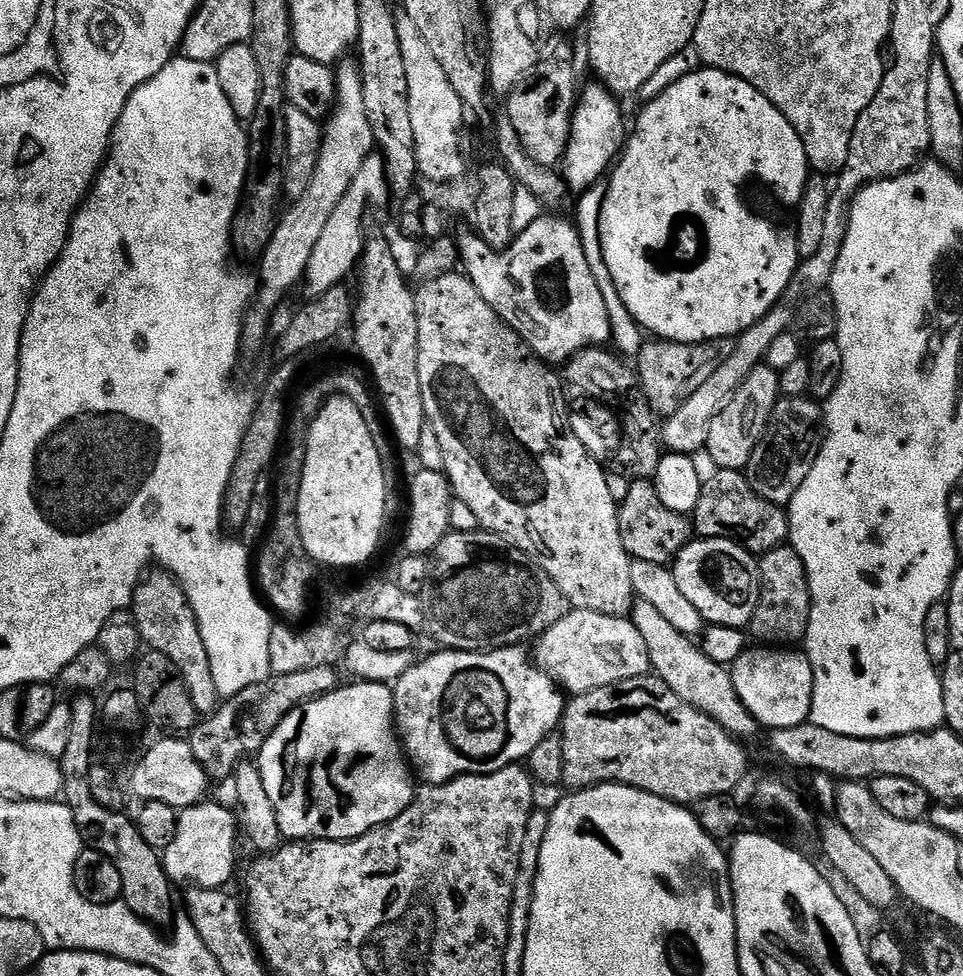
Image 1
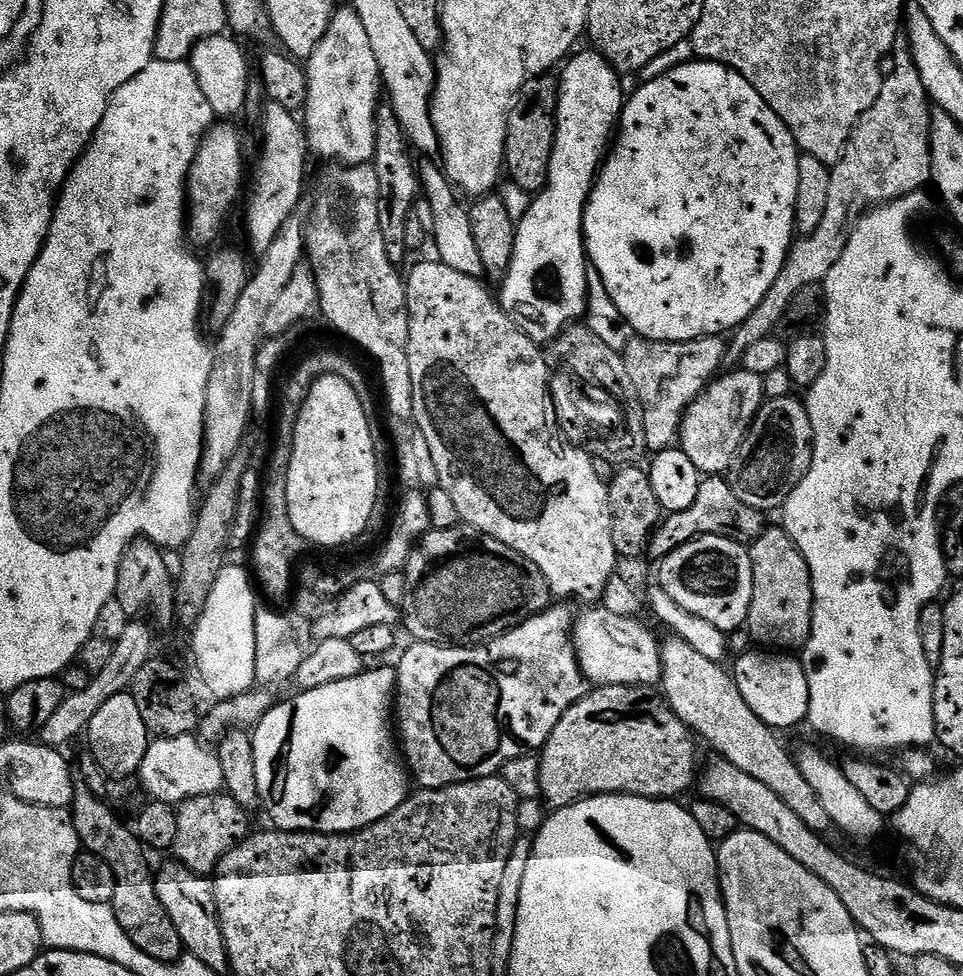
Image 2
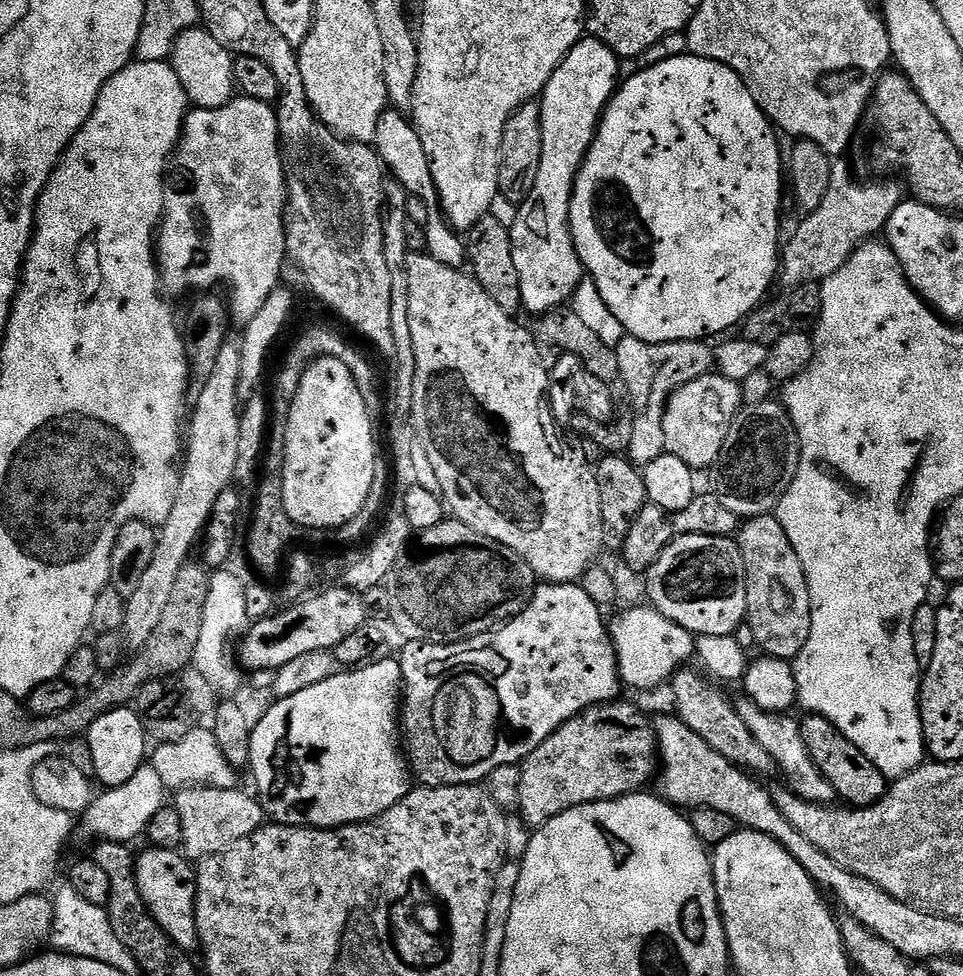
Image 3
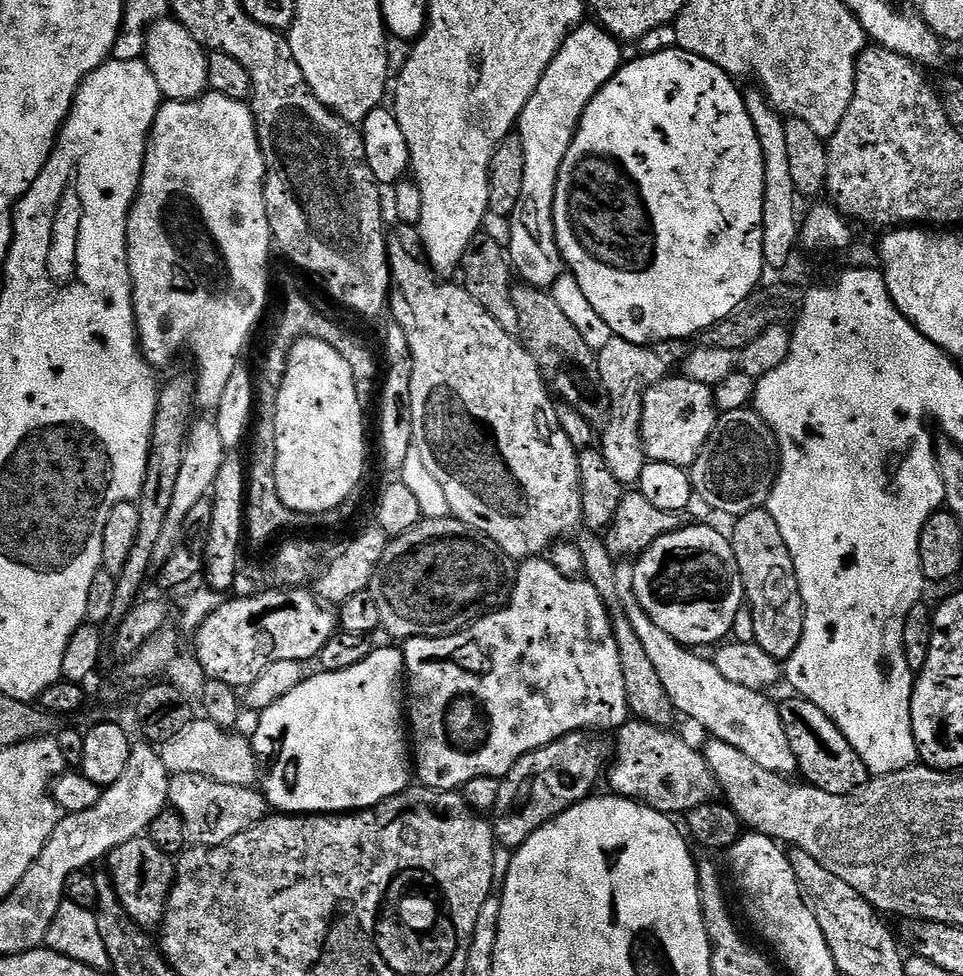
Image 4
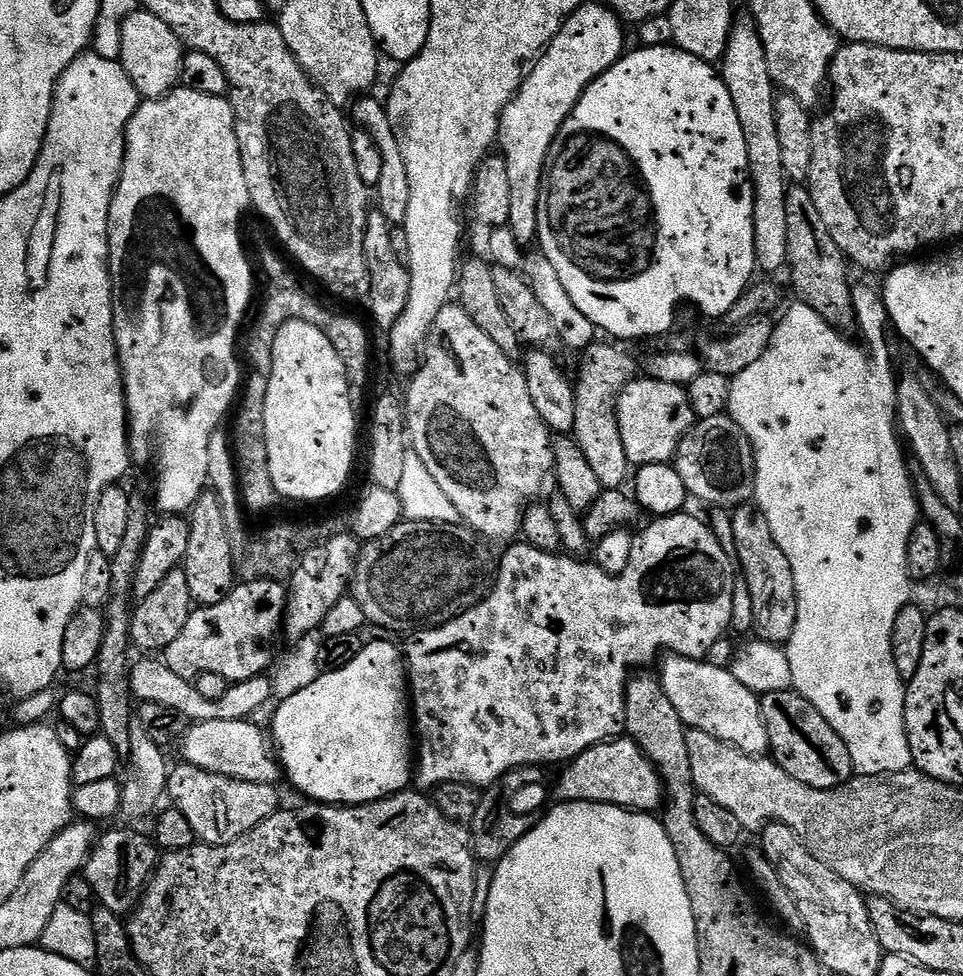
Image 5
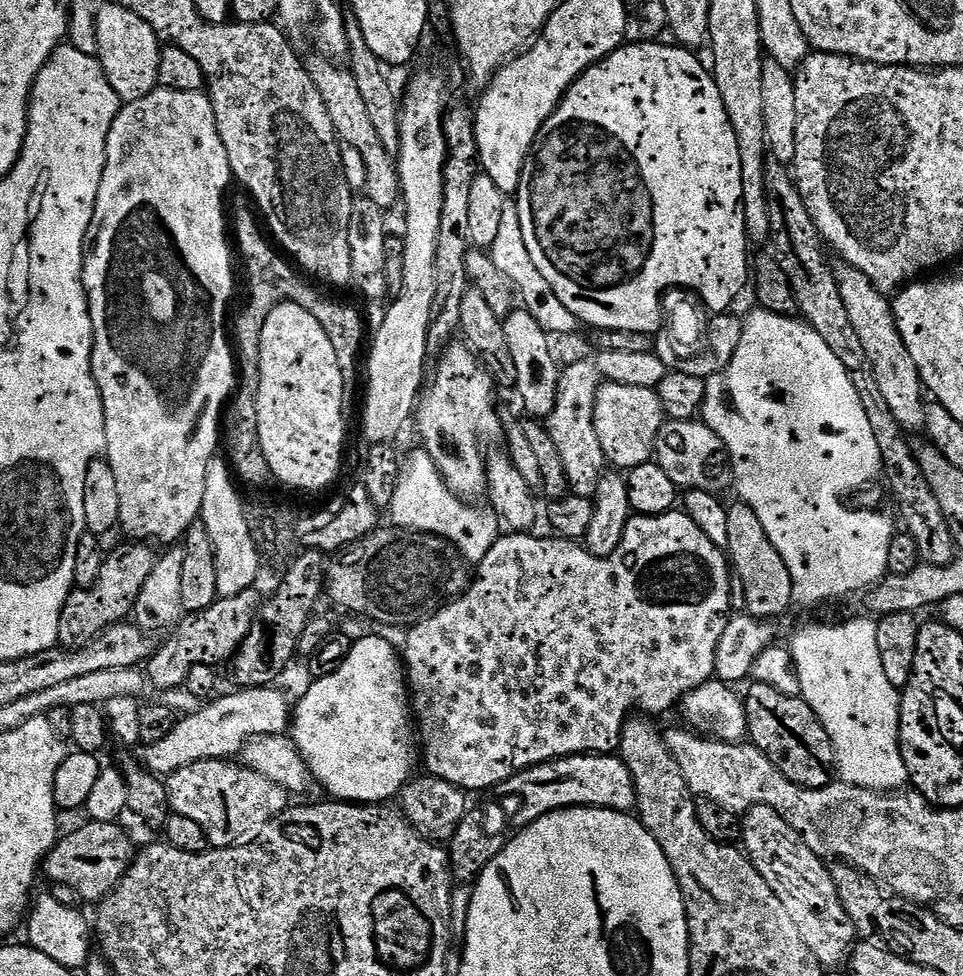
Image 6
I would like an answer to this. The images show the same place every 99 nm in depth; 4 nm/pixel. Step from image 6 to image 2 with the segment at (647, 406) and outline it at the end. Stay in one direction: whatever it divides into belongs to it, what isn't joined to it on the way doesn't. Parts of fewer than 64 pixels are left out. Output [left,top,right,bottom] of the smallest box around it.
[678,370,766,474]

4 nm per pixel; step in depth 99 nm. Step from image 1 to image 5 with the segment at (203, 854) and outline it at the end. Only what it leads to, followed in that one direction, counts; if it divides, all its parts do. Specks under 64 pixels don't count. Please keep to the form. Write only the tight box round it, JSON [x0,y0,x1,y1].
[167,763,281,844]

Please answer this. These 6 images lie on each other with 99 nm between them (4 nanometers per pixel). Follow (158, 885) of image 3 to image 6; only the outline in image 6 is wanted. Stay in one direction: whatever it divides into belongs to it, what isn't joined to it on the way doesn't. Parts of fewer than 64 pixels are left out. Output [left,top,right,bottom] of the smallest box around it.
[42,820,137,902]

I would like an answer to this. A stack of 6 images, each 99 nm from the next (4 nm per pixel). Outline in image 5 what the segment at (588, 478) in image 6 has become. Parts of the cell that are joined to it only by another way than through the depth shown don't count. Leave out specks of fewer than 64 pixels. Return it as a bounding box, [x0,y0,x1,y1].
[574,342,637,489]

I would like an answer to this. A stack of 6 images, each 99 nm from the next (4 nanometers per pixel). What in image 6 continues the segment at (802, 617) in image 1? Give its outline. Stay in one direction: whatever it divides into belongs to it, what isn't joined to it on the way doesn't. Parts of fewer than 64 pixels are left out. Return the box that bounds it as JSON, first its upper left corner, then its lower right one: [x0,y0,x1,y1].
[726,502,794,621]

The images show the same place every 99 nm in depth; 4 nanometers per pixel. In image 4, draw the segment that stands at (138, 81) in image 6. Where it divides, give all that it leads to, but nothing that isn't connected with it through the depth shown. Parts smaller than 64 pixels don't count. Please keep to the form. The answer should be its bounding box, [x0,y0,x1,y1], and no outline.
[142,18,209,100]

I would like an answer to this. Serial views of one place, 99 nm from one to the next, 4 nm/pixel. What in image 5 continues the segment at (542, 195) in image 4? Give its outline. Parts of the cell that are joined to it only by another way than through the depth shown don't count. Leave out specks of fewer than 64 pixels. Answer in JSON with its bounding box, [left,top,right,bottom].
[498,2,625,229]

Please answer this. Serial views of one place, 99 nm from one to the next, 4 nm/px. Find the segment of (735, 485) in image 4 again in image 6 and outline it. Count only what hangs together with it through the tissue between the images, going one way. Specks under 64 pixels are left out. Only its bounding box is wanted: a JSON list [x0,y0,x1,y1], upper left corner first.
[655,420,733,494]

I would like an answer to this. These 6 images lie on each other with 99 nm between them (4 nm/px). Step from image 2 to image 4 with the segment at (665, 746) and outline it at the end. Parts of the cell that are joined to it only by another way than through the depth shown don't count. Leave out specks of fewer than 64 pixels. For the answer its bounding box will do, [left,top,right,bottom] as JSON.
[490,732,610,849]

